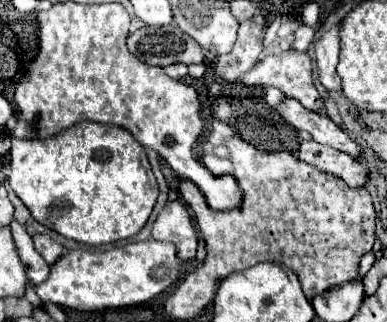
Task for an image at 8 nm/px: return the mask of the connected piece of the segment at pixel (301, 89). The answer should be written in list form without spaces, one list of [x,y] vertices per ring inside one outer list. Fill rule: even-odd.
[[[286,50],[286,52],[280,52],[280,54],[268,56],[262,62],[258,62],[248,74],[244,74],[242,82],[250,84],[250,86],[274,86],[274,88],[282,90],[286,96],[296,98],[308,110],[314,110],[314,112],[322,110],[322,100],[320,100],[320,94],[318,94],[314,80],[312,80],[312,60],[306,52]]]

